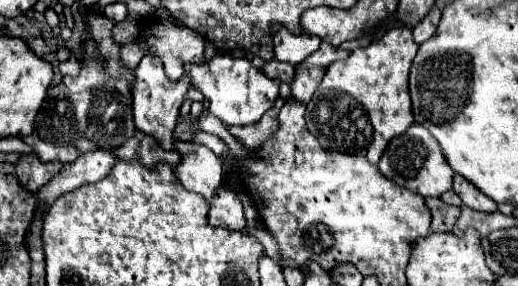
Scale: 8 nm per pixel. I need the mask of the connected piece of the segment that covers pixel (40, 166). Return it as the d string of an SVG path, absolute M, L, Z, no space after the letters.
M20 155L20 161L16 163L16 175L22 187L28 191L36 193L42 185L46 185L54 175L58 175L62 163L52 161L52 163L42 163L36 155Z

